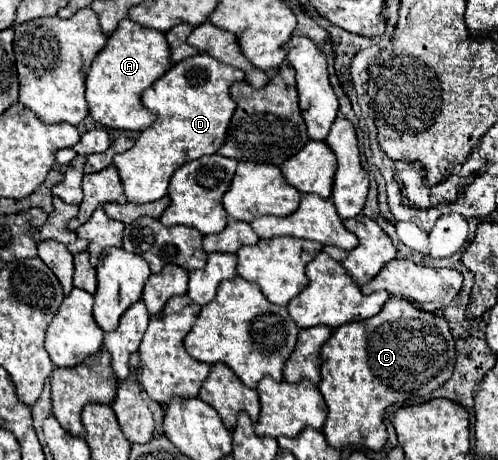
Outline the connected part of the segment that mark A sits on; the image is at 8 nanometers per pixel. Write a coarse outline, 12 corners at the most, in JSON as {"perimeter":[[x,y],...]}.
{"perimeter":[[124,18],[86,78],[96,122],[146,130],[170,70],[160,30]]}

